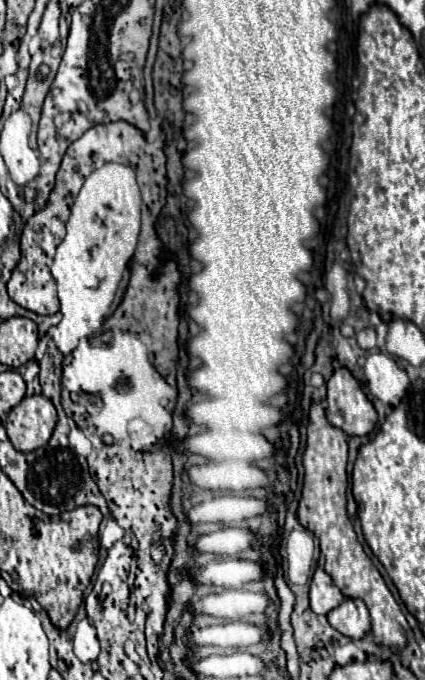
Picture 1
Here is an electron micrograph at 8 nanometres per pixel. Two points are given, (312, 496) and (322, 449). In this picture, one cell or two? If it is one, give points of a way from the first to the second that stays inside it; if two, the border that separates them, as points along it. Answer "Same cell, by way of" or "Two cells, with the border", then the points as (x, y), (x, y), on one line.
Same cell, by way of (322, 476)

